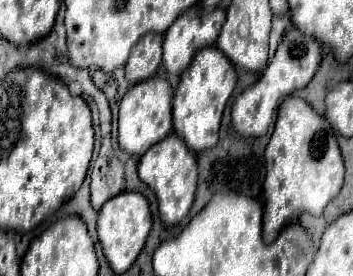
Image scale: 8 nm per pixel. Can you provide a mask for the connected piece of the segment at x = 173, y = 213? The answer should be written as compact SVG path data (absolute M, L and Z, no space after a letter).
M175 132L153 144L139 160L139 178L157 194L159 214L163 224L167 226L179 224L189 214L191 204L195 200L197 176L197 158L189 148L185 148L185 142Z

